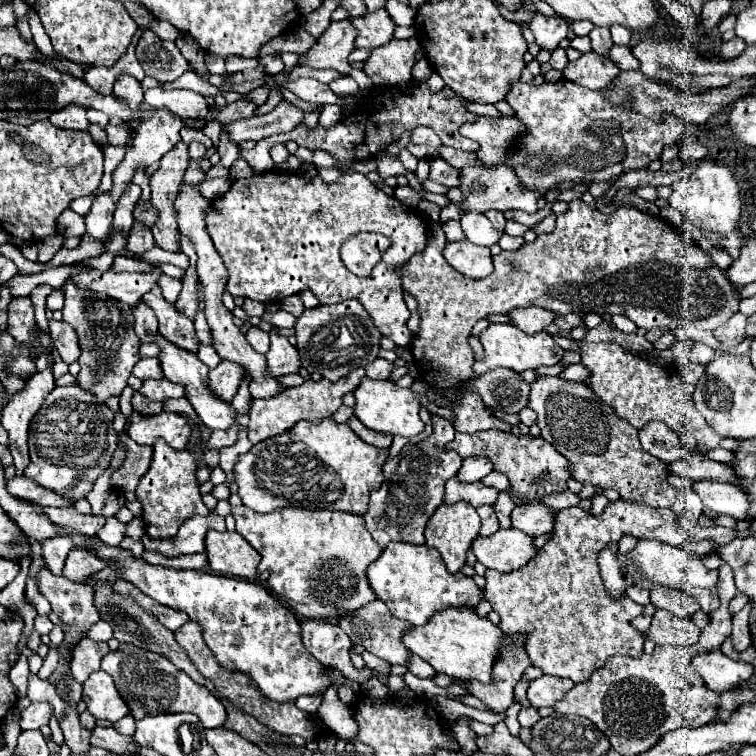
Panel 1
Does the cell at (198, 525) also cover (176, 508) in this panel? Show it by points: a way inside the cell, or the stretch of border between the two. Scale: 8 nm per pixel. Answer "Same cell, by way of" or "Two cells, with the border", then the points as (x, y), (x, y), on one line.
Two cells, with the border (146, 533), (158, 539), (175, 537), (178, 529), (191, 516), (195, 514), (209, 515)

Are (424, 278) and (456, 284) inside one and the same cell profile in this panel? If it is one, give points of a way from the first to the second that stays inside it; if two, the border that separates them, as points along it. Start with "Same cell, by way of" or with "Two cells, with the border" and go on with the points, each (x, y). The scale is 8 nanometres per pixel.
Same cell, by way of (437, 286)

